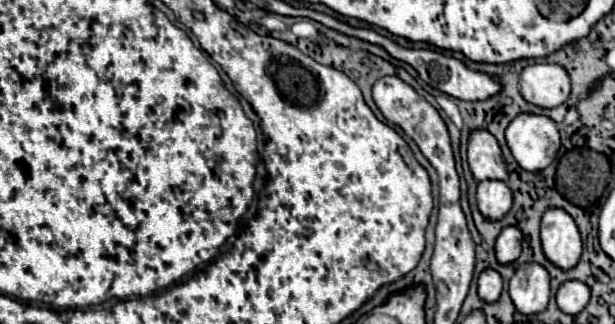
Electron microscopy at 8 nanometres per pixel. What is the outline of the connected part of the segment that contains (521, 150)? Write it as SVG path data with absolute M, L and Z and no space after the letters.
M518 113L506 129L506 143L522 169L542 171L556 159L560 133L546 115Z

